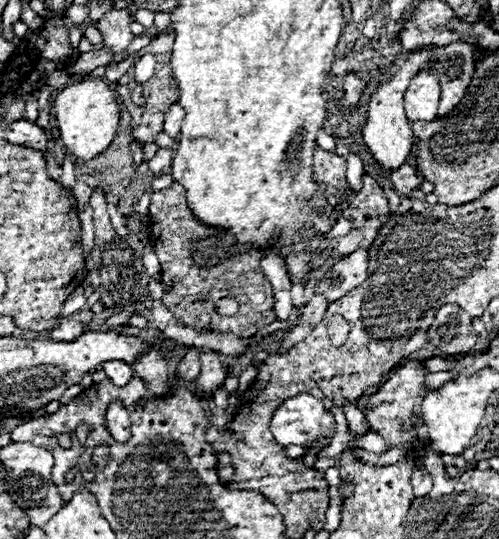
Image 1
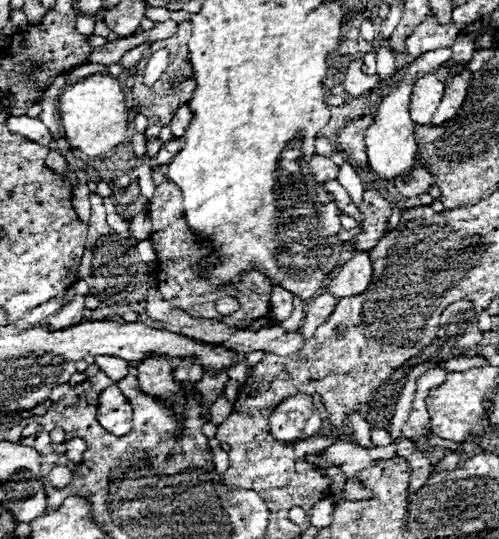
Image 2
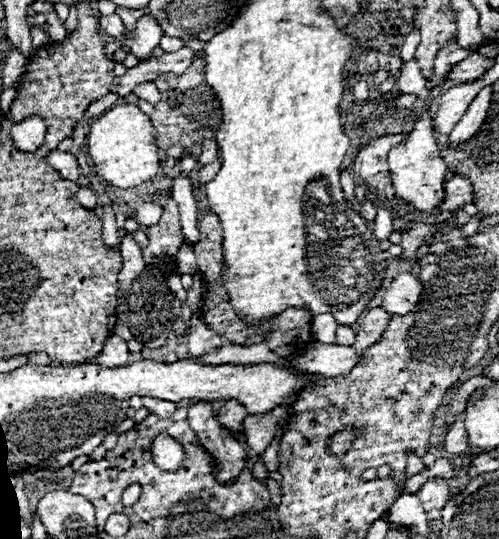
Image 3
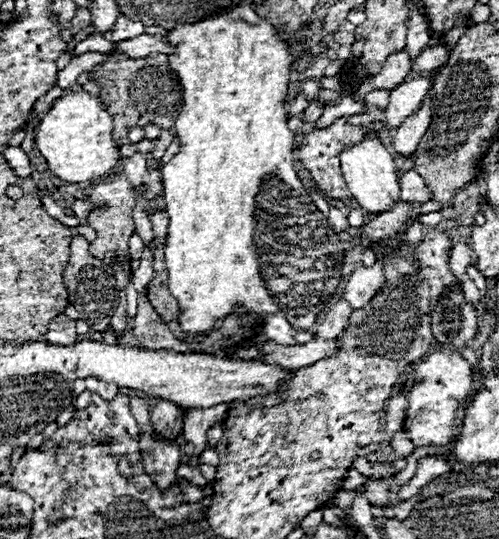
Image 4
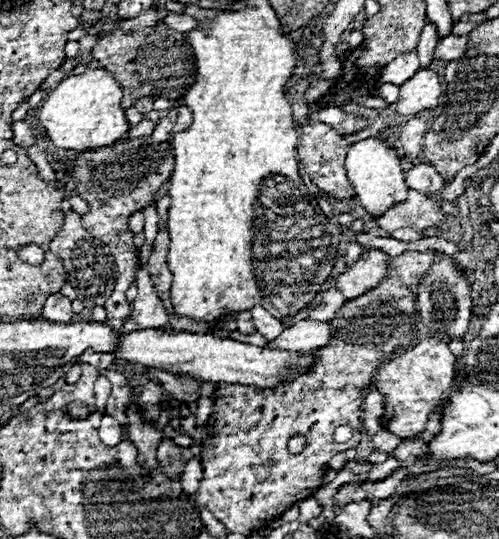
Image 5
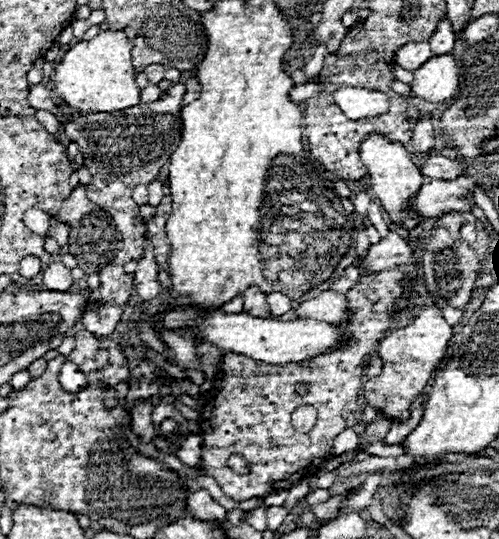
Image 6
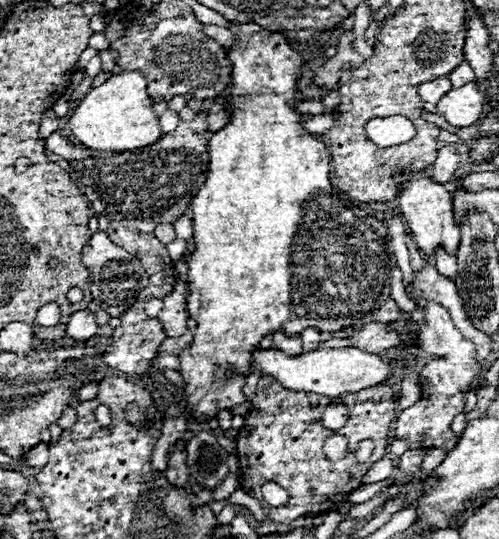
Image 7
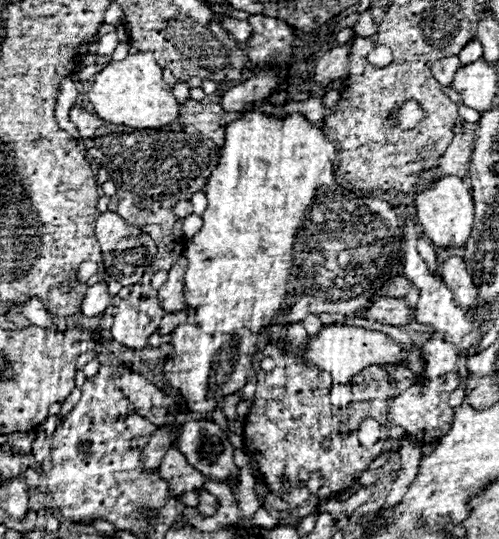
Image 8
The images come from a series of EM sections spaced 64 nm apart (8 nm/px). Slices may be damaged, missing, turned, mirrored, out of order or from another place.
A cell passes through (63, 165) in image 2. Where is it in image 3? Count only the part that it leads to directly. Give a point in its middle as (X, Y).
(87, 198)

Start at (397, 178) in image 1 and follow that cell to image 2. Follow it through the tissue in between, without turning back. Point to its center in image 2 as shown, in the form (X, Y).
(420, 181)

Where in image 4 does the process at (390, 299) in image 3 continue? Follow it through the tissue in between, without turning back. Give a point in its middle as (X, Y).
(365, 283)

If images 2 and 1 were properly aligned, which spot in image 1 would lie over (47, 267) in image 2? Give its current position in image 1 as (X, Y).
(54, 277)

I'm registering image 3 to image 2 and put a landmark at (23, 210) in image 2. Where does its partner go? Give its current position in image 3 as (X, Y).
(48, 251)

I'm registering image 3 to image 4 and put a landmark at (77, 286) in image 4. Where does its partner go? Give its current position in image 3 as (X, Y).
(130, 303)

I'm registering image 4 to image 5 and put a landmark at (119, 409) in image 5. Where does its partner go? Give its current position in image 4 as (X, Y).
(133, 442)

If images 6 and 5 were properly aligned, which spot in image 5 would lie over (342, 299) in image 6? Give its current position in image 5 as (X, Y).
(336, 324)

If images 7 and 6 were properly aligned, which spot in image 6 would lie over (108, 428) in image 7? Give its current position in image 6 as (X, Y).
(72, 388)

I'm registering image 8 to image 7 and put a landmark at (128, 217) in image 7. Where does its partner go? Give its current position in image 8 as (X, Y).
(141, 193)

